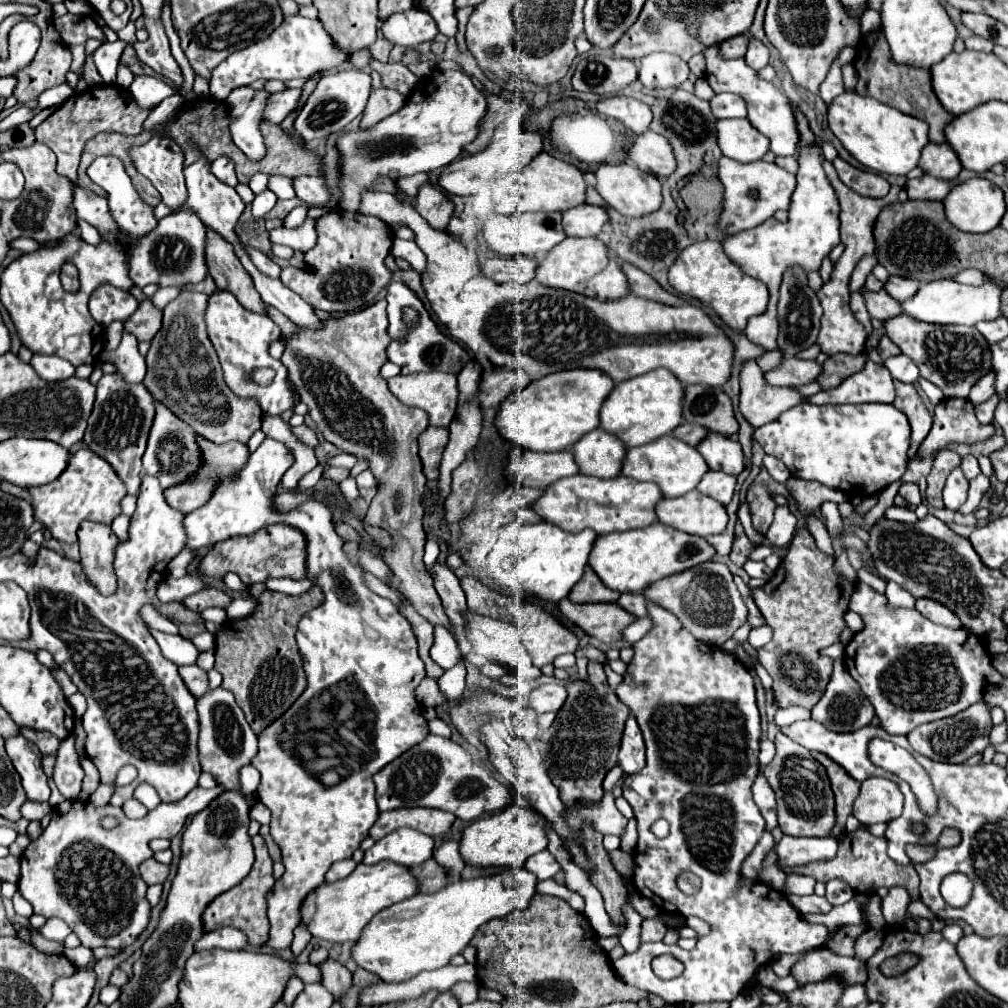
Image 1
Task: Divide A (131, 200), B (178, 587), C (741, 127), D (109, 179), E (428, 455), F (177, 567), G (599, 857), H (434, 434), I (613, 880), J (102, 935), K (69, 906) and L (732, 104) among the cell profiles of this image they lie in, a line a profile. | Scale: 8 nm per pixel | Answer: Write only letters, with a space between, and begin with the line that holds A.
A D
B
C
E H
F
G I
J K
L

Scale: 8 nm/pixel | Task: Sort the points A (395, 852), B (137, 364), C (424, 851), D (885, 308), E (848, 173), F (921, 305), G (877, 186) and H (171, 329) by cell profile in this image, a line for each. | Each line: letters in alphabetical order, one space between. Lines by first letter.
A C
B
D
E G
F
H

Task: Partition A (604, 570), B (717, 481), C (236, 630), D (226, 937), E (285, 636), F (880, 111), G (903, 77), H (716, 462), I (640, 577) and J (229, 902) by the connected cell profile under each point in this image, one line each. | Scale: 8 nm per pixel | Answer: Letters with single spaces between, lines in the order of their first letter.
A I
B
C E
D
F
G
H
J

